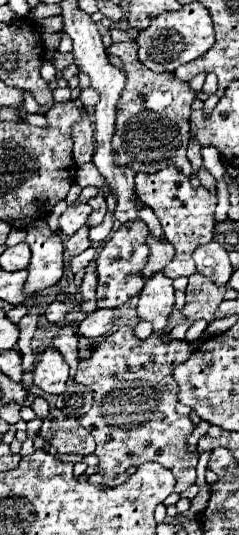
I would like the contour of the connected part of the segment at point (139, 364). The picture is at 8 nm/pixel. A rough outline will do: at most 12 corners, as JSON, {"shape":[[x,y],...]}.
{"shape":[[122,326],[78,364],[102,476],[158,462],[196,482],[174,410],[186,342]]}

